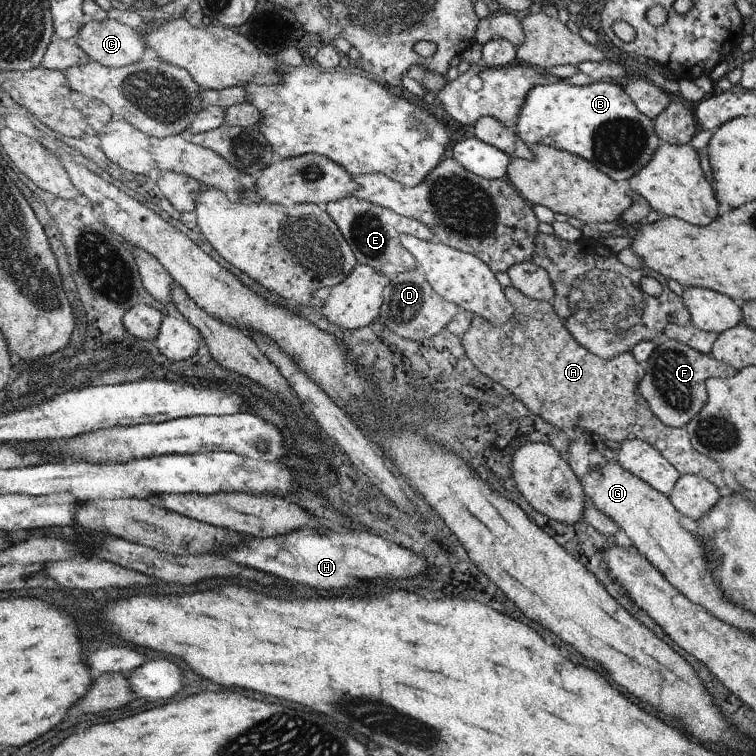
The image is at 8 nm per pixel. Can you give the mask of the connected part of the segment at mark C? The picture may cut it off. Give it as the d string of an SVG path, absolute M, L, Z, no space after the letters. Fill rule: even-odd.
M87 19L79 32L77 45L90 60L107 67L125 67L137 63L144 54L142 36L115 19Z

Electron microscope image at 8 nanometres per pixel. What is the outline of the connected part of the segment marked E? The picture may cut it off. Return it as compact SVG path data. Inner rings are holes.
M354 195L328 203L324 208L338 225L358 263L371 266L390 278L418 266L412 253L401 243L398 224L402 222L402 216L398 216L397 212Z

